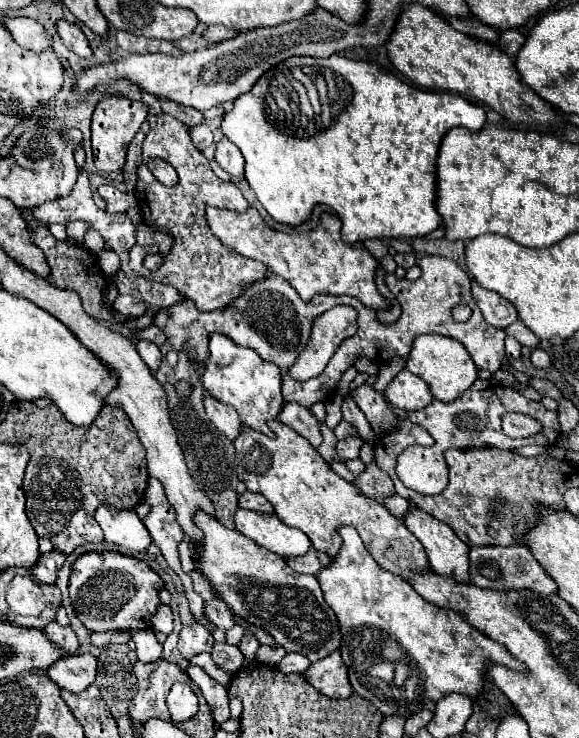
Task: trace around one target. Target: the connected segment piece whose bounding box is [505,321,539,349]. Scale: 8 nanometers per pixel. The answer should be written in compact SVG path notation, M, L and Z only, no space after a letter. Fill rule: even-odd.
M515 321L513 325L509 325L505 329L505 333L507 333L507 337L517 339L521 345L527 345L527 347L533 347L533 349L539 345L539 339L521 321Z

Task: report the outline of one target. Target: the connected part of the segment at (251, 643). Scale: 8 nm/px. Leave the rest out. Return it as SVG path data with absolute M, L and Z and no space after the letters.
M245 631L243 639L241 639L241 643L237 647L243 653L243 657L255 659L257 657L257 649L261 647L261 643L257 643L257 639L253 639L253 635L249 635L249 631Z

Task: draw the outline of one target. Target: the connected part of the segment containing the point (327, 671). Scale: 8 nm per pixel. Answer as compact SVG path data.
M333 651L319 663L311 665L303 675L317 691L321 691L327 697L341 699L341 697L349 697L353 693L351 683L347 679L347 669L341 661L339 651Z

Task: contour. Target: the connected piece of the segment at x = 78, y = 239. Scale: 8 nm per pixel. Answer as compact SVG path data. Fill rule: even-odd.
M75 221L75 223L67 225L67 235L73 243L83 243L83 237L85 237L87 229L89 229L89 225L85 221Z

